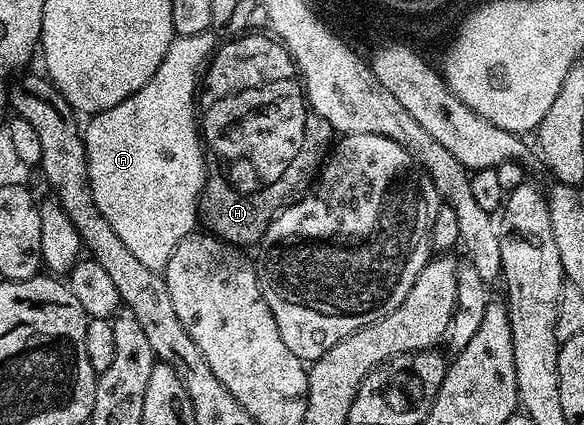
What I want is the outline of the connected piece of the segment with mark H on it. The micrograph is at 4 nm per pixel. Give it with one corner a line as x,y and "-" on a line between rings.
307,107
302,111
302,128
300,128
300,144
296,152
282,162
282,170
272,180
262,180
258,186
242,188
232,185
228,178
220,178
221,182
207,183
198,197
198,219
201,227
211,236
218,237
225,244
235,245
243,250
257,245
266,232
266,225
288,204
305,196
315,183
324,163
324,153
331,147
332,129
328,122
318,117
314,109

